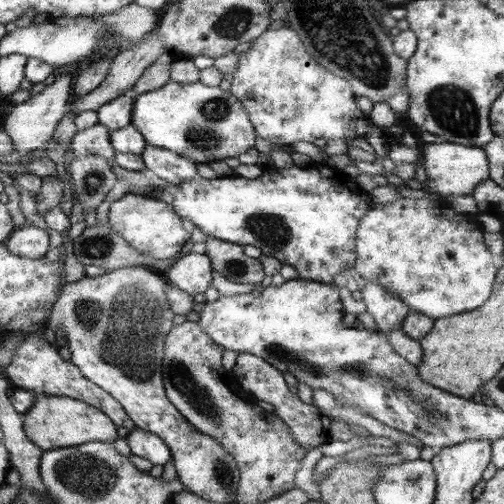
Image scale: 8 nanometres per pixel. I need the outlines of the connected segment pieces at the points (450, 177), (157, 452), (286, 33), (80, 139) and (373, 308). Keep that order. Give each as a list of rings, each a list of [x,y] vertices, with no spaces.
[[[444,141],[425,143],[422,147],[420,163],[426,169],[429,178],[424,182],[427,187],[424,192],[438,195],[440,199],[446,199],[447,196],[472,195],[478,184],[489,179],[489,159],[483,147],[471,147]]]
[[[136,427],[130,430],[125,440],[130,446],[132,455],[149,460],[154,466],[165,466],[167,462],[172,461],[172,453],[163,440],[146,430]]]
[[[284,25],[276,30],[268,29],[258,39],[250,41],[252,46],[246,52],[238,54],[238,66],[229,79],[231,92],[241,100],[248,113],[258,136],[278,145],[291,145],[304,141],[312,143],[316,138],[324,140],[367,140],[372,132],[372,124],[356,102],[352,82],[345,77],[330,72],[306,50],[304,42],[296,29]]]
[[[98,123],[78,131],[70,141],[69,150],[72,151],[74,157],[95,154],[112,162],[115,158],[115,150],[110,142],[110,131],[109,128]]]
[[[363,279],[366,285],[360,291],[364,296],[366,311],[374,317],[376,329],[381,333],[386,333],[401,328],[411,308],[379,284]]]

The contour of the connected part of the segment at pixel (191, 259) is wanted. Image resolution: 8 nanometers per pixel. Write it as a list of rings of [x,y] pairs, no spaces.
[[[196,248],[182,255],[166,273],[167,282],[188,294],[204,293],[212,282],[213,266],[208,255]]]

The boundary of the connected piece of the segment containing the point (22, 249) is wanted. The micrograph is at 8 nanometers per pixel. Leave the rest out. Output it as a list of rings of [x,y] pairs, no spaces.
[[[31,224],[17,228],[6,243],[13,253],[31,259],[41,259],[50,249],[48,233]]]

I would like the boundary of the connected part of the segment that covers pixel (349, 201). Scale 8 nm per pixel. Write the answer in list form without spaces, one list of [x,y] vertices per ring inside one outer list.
[[[316,164],[311,166],[301,167],[298,165],[291,166],[291,168],[278,169],[266,168],[261,176],[257,179],[248,179],[244,177],[216,177],[215,179],[201,178],[200,176],[194,180],[184,180],[181,184],[174,185],[166,182],[164,187],[160,187],[158,191],[154,191],[152,195],[156,195],[161,201],[166,201],[173,205],[173,208],[181,215],[182,218],[190,220],[196,227],[204,230],[206,236],[213,236],[231,243],[239,245],[252,244],[257,246],[266,256],[273,256],[280,260],[283,264],[290,264],[298,272],[298,278],[302,280],[321,281],[324,284],[334,283],[334,276],[336,274],[344,273],[347,268],[353,267],[357,260],[357,228],[361,224],[361,220],[365,214],[369,212],[370,198],[368,194],[364,194],[356,184],[352,184],[352,178],[344,174],[341,170],[330,167],[327,164]]]

